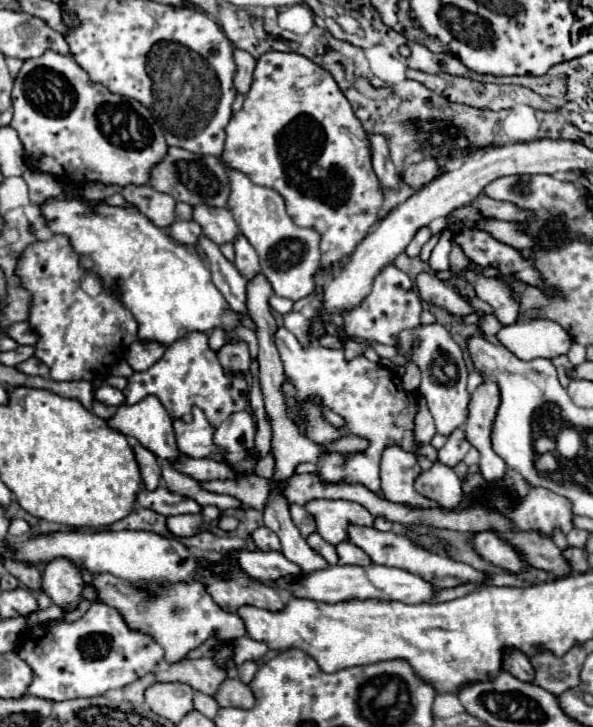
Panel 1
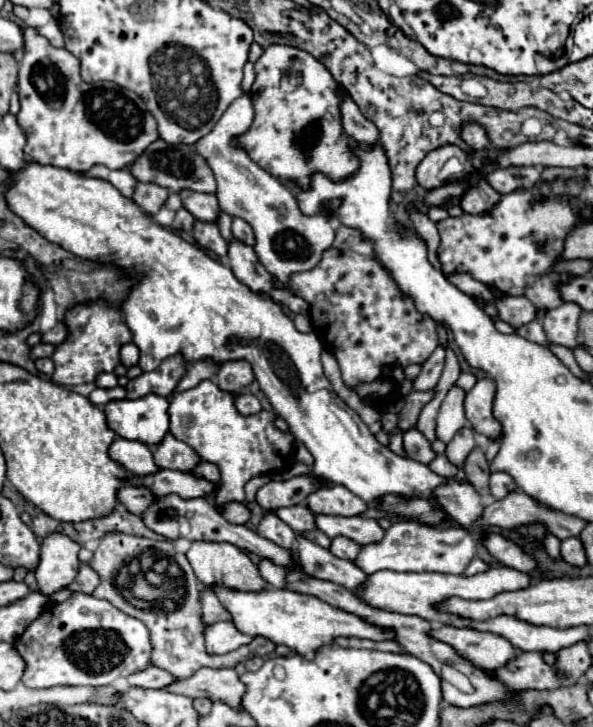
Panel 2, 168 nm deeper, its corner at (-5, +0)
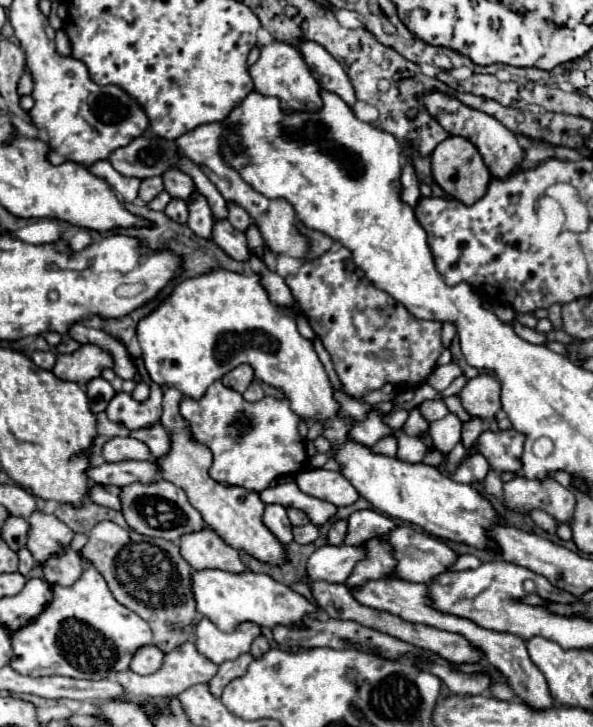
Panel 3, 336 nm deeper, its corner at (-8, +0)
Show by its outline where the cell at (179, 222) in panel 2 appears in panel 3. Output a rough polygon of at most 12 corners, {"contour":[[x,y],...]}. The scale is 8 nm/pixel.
{"contour":[[172,199],[164,213],[178,223],[188,219],[186,201]]}

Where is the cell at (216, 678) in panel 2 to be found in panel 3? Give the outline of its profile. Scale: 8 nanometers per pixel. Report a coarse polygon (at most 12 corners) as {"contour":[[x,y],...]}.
{"contour":[[192,641],[164,655],[152,675],[116,681],[130,697],[168,697],[208,683],[216,663]]}

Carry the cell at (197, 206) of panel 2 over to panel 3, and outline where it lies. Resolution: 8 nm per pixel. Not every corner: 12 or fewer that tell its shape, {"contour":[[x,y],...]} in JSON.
{"contour":[[178,167],[164,171],[164,189],[188,201],[192,179]]}

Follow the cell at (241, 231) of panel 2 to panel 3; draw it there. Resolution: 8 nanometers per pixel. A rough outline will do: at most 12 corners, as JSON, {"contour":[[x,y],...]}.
{"contour":[[228,201],[228,221],[246,231],[250,215],[234,201]]}

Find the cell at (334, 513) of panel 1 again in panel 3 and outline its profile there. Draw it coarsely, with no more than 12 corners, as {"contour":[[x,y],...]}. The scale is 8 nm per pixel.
{"contour":[[306,469],[296,485],[306,495],[336,507],[360,495],[338,471]]}

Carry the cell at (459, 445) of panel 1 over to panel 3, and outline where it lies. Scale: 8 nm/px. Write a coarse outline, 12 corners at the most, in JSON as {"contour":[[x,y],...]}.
{"contour":[[472,417],[462,423],[462,443],[466,449],[484,431],[484,421]]}

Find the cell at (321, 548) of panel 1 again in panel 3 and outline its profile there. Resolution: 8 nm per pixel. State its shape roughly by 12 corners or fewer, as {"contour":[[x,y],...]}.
{"contour":[[316,525],[292,527],[296,543],[312,543],[318,537]]}

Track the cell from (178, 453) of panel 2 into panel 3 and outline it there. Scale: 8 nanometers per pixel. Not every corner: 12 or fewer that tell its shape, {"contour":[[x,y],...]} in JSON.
{"contour":[[160,423],[130,431],[154,457],[168,453],[170,437]]}

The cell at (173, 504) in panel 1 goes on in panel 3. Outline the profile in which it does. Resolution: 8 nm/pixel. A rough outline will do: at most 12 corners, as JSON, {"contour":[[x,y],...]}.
{"contour":[[90,485],[86,497],[98,505],[120,509],[120,489]]}

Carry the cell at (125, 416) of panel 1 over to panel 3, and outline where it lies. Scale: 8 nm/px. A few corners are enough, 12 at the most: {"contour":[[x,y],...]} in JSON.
{"contour":[[158,383],[146,403],[120,391],[106,415],[126,429],[142,429],[160,421],[162,393]]}

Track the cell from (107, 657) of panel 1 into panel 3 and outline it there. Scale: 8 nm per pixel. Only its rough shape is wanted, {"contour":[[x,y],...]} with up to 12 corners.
{"contour":[[84,559],[10,633],[20,675],[112,679],[150,625]]}

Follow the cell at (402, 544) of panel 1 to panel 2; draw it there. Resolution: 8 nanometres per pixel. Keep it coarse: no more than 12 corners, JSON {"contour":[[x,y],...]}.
{"contour":[[315,517],[327,537],[379,543],[385,531],[367,517]]}

